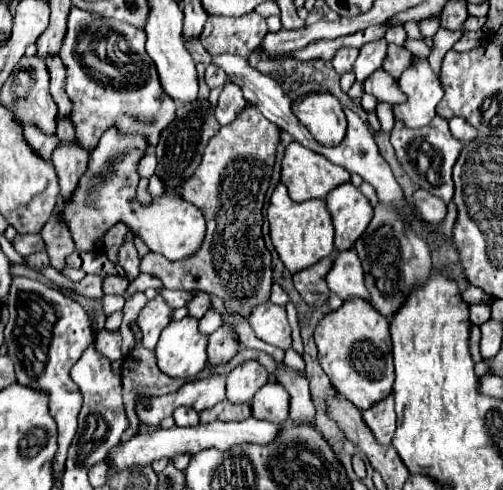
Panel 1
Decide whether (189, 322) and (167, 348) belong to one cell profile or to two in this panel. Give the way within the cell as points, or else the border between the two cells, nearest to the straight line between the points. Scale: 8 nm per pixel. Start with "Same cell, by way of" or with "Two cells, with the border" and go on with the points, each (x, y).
Same cell, by way of (177, 333)

